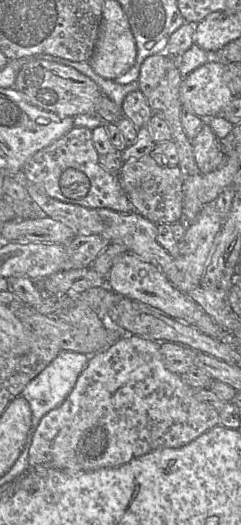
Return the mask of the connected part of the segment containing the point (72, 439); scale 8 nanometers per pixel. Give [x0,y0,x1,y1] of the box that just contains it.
[29,335,220,474]

